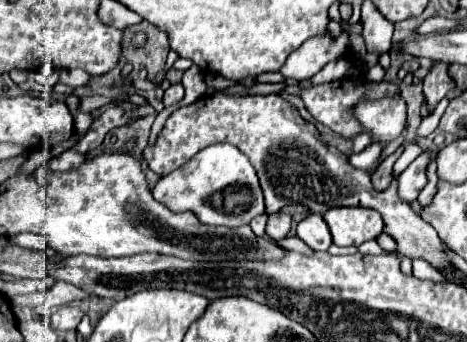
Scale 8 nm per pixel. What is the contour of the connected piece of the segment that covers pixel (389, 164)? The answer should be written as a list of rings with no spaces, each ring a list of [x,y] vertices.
[[[401,146],[397,152],[393,152],[389,158],[385,158],[385,160],[383,160],[383,164],[379,164],[379,166],[375,168],[375,172],[371,174],[371,182],[373,182],[375,190],[383,192],[383,190],[385,190],[385,188],[391,184],[393,164],[395,164],[395,160],[401,156],[401,152],[403,152],[403,146]]]

